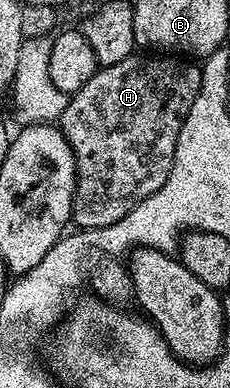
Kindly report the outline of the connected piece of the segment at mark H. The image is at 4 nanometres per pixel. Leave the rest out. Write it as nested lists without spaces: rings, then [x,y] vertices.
[[[134,53],[126,57],[126,61],[118,61],[118,65],[100,67],[82,89],[70,96],[58,126],[76,158],[76,191],[72,195],[71,222],[80,226],[77,228],[99,229],[114,225],[122,221],[134,205],[166,185],[182,121],[186,113],[190,113],[190,105],[194,105],[199,88],[200,67],[195,62],[180,57],[161,57],[156,53]]]

